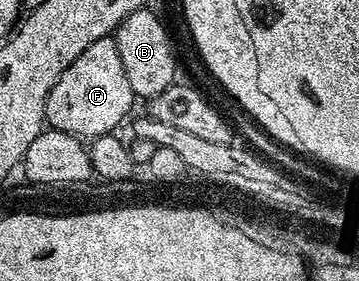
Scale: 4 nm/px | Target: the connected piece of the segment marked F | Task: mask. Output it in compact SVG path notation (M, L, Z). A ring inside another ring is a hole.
M114 36L102 37L97 43L89 43L89 47L73 59L61 79L53 83L53 91L49 91L47 100L46 124L80 139L100 137L115 133L118 125L127 116L132 116L131 104L136 101L129 79L125 79L125 67L121 67L121 54L117 52Z

